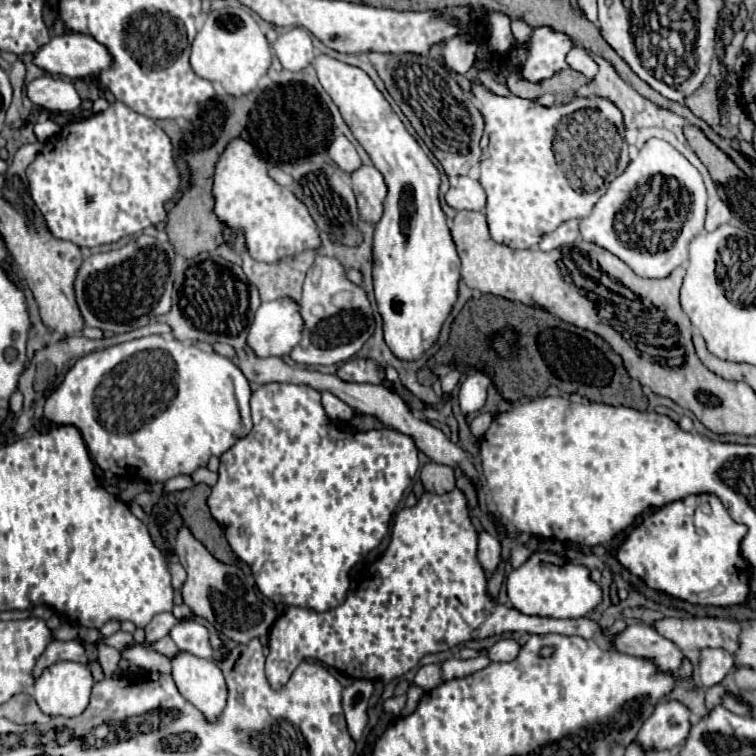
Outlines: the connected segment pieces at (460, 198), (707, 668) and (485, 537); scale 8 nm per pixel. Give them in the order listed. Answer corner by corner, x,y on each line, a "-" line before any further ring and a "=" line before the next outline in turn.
465,175
465,177
459,177
449,187
449,191
445,195
445,201
457,211
461,211
461,209
483,211
485,209
485,191
483,191
479,181
=
705,647
697,657
699,681
703,687
711,687
719,683
729,673
731,667
733,667
733,657
723,649
=
481,531
479,533
479,553
477,553
477,559
483,567
483,571
489,575
489,573
495,573
495,569
499,567
499,561
501,561
501,545
499,545
499,539
491,537
487,531

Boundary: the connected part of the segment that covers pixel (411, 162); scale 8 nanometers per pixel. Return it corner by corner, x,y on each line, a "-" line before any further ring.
327,55
315,59
323,89
335,99
355,139
369,153
387,185
383,217
373,235
373,287
377,309
383,317
383,337
397,359
417,361
439,339
443,321
457,301
459,255
439,205
439,171
407,133
401,119
385,101
381,91
359,67
341,63

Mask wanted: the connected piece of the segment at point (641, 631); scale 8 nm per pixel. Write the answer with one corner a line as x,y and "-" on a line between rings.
629,625
615,637
615,649
639,659
651,659
659,671
675,671
683,663
685,655
675,643
661,637
649,625

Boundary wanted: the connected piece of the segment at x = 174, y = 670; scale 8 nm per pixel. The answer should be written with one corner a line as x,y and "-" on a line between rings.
181,649
171,657
171,677
179,693
209,721
219,719
227,703
227,687
221,669
213,661
195,657

